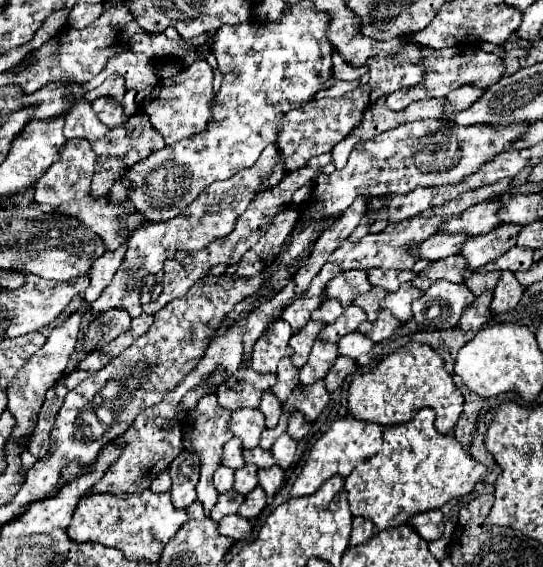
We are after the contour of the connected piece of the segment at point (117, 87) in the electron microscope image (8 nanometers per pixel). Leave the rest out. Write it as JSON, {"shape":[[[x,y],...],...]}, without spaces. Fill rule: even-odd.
{"shape":[[[113,74],[108,77],[103,84],[85,94],[85,101],[92,103],[95,99],[103,96],[113,96],[119,102],[122,101],[126,92],[124,79],[119,74]]]}

